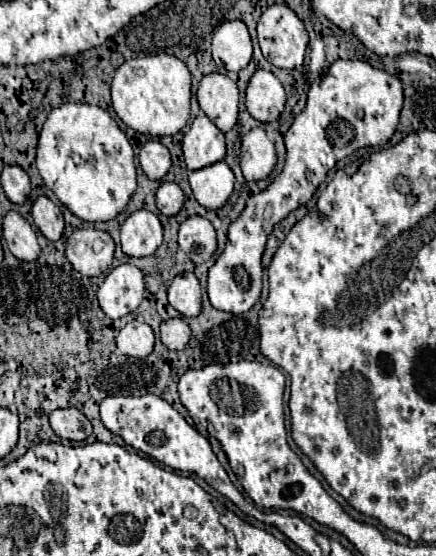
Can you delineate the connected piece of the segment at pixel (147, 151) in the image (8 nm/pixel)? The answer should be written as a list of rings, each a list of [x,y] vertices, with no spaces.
[[[149,140],[141,146],[139,164],[149,180],[161,180],[171,168],[169,150],[159,140]]]

